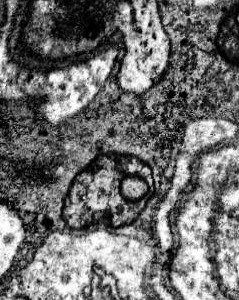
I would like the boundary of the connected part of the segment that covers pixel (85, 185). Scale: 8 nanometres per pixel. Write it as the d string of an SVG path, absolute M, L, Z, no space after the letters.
M111 154L111 156L97 156L97 160L83 170L71 184L69 194L65 198L65 206L63 206L63 218L67 222L67 226L71 228L85 228L91 224L97 226L123 226L133 222L139 212L143 210L145 202L133 202L123 198L119 184L125 176L131 174L139 174L139 172L151 172L151 168L147 164L143 164L139 158L131 158L131 156L121 156L121 154Z

